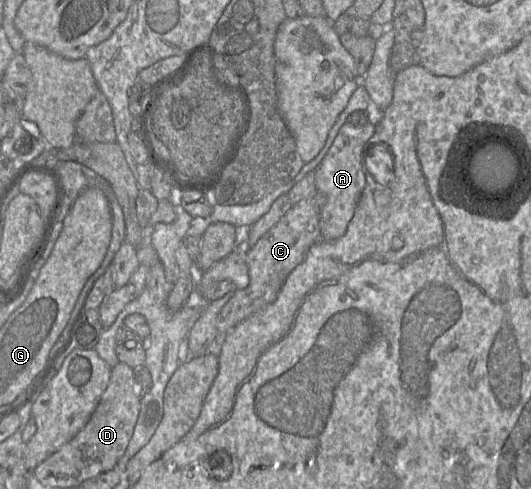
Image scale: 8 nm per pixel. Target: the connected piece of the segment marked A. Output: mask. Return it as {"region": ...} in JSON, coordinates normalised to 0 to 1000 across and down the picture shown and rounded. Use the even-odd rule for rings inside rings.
{"region":[[[652,249],[640,262],[618,313],[591,350],[597,393],[610,401],[610,417],[603,427],[603,470],[608,493],[631,493],[653,472],[689,378],[682,323],[695,284],[706,270],[708,258],[699,252],[684,260],[665,260]]]}

